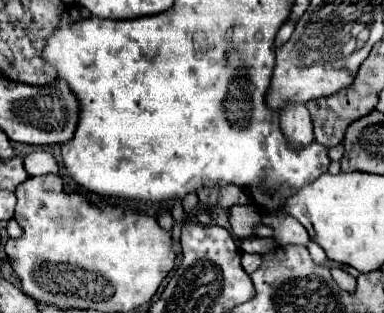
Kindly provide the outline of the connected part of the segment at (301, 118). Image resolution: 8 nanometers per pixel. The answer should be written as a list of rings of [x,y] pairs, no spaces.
[[[286,103],[280,111],[280,127],[290,143],[296,147],[312,143],[312,119],[304,103]]]

